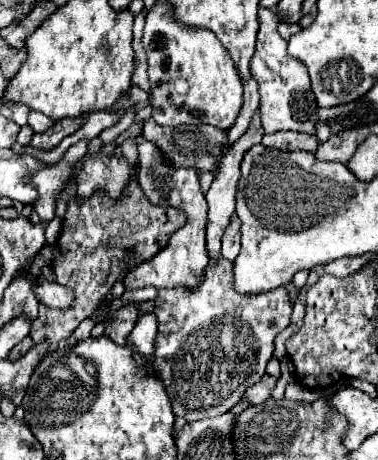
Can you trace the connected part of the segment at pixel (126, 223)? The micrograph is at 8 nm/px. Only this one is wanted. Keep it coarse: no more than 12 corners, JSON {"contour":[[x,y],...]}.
{"contour":[[137,182],[119,202],[67,204],[51,262],[75,292],[39,308],[45,356],[151,260],[183,210],[153,206]]}

